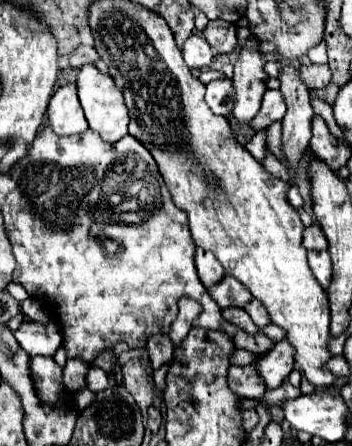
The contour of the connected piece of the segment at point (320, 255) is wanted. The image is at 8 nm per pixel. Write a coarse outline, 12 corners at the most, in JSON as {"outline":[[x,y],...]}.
{"outline":[[308,251],[308,263],[322,289],[332,281],[328,251]]}

